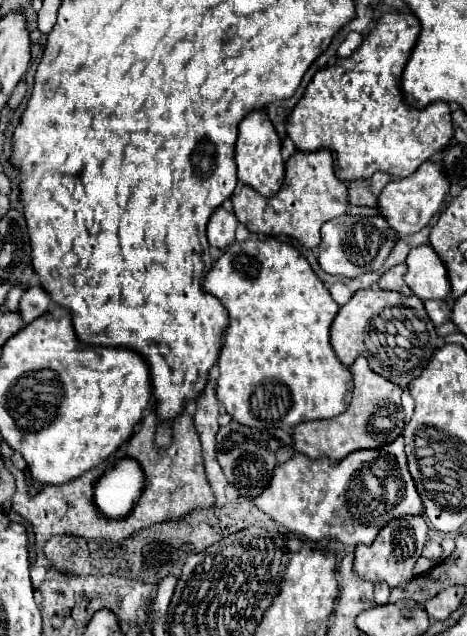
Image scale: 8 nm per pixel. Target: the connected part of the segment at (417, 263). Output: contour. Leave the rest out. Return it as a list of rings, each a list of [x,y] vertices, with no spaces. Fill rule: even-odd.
[[[430,245],[416,247],[406,259],[408,273],[404,275],[406,285],[422,301],[426,299],[450,299],[450,281],[444,263],[438,259]]]

